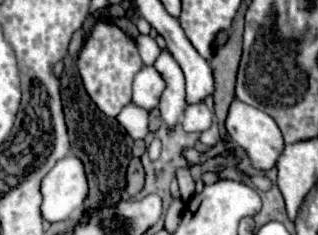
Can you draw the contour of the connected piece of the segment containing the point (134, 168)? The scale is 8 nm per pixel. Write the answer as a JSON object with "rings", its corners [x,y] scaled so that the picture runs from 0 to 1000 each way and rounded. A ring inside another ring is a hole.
{"rings":[[[415,672],[396,723],[396,817],[403,834],[428,834],[453,791],[453,715],[440,698],[440,672]]]}

